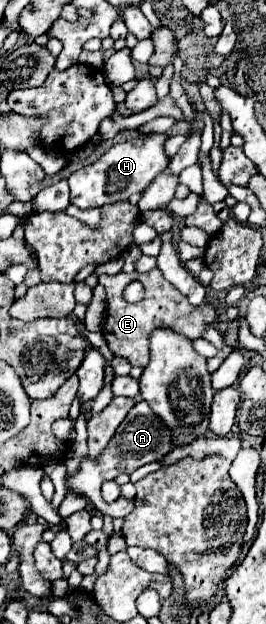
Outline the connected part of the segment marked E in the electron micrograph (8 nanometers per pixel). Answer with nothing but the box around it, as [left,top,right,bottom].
[101,269,217,367]

